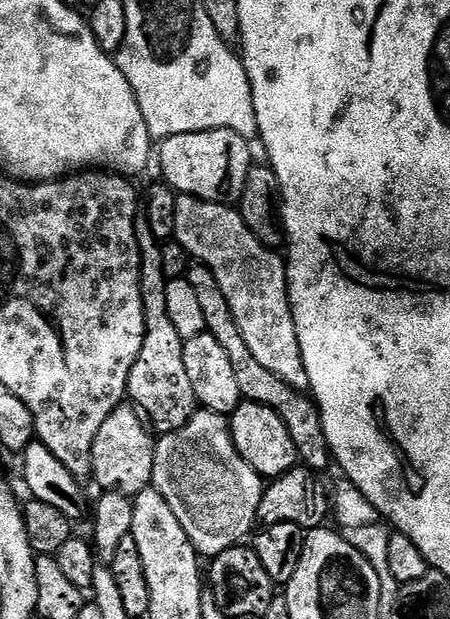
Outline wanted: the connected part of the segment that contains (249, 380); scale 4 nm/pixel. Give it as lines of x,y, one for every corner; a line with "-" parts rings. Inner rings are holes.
204,265
190,266
187,278
191,289
195,289
195,294
199,297
206,332
213,335
215,341
219,341
219,345
227,349
227,357
231,357
235,378
239,380
242,400
275,409
275,413
279,413
279,417
287,425
291,433
291,441
295,441
298,460
314,473
327,470
329,463
331,467
331,452
316,402
308,394
299,393
298,388
287,385
273,373
263,369
263,365
259,365
259,361
251,357
251,349
247,349
243,341
241,330
238,329
237,322
233,320
231,305
227,305
227,297
223,297
223,289
219,289
219,281
215,281
212,269

